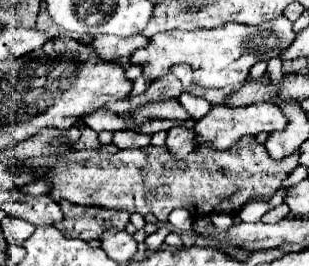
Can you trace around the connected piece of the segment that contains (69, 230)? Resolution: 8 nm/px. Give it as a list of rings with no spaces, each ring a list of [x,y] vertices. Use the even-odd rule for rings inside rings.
[[[69,202],[59,204],[65,214],[59,230],[69,238],[95,240],[105,228],[123,230],[129,222],[129,212],[101,212],[101,208],[81,208]]]

